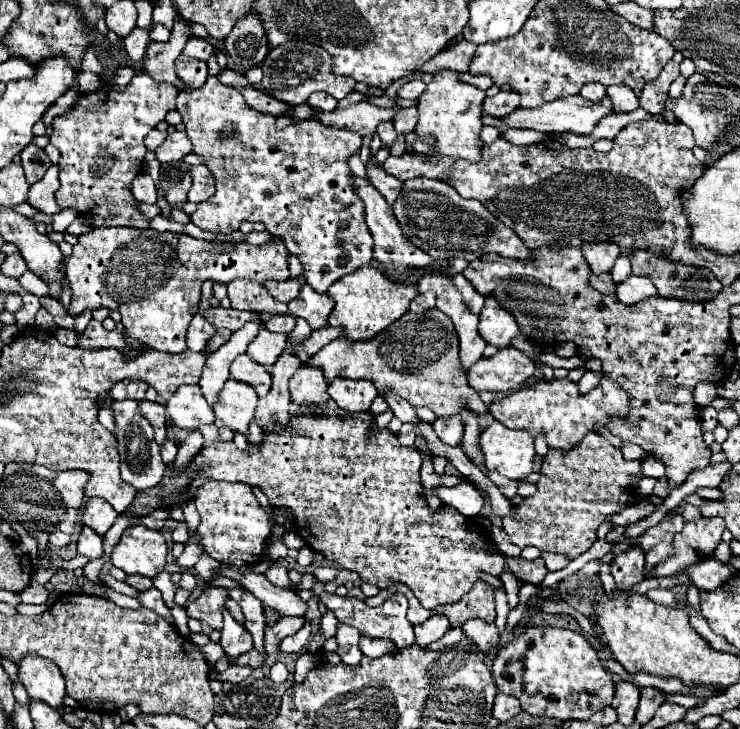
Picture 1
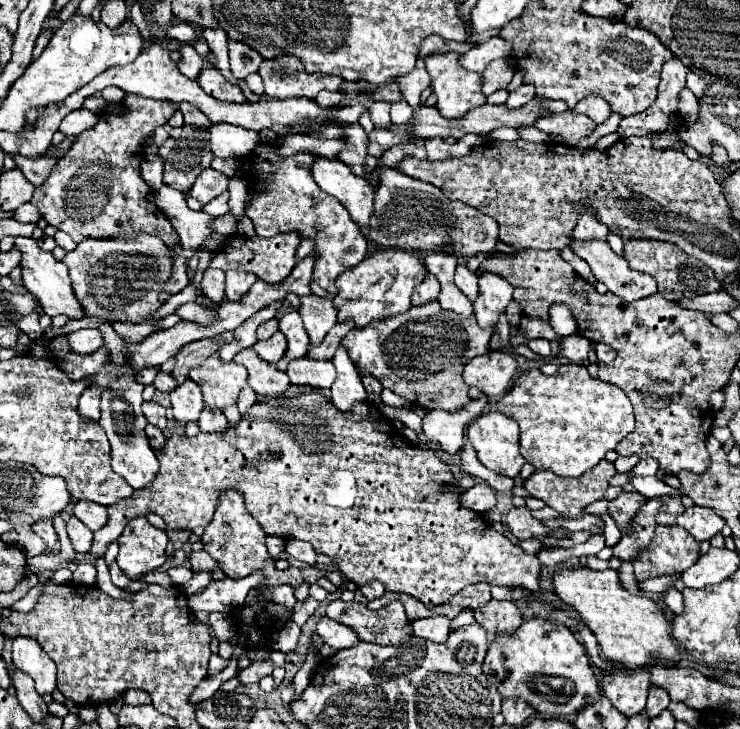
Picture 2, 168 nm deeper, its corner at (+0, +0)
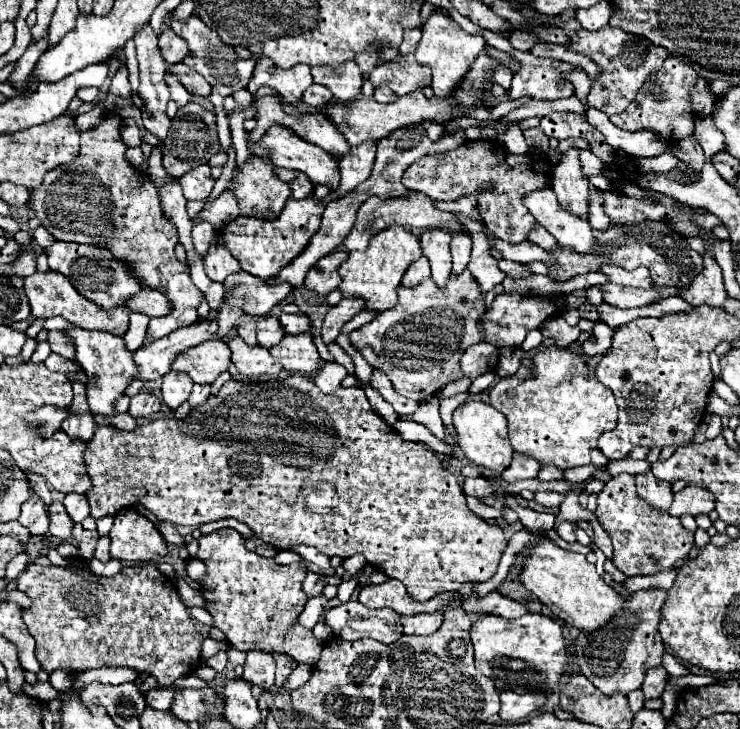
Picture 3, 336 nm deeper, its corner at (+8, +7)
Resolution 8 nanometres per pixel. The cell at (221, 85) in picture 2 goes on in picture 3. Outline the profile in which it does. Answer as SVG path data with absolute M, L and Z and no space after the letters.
M177 63L171 67L171 73L177 75L177 79L185 85L185 89L197 93L197 95L203 95L203 97L209 97L213 87L207 83L207 79L203 79L203 75L199 75L197 71L191 71L191 67L187 67L185 63Z

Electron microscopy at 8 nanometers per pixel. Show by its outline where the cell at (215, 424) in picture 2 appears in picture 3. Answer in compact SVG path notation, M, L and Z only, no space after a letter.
M195 385L193 391L191 391L191 397L189 397L189 405L191 405L191 409L203 405L203 403L209 399L209 395L211 395L209 385Z

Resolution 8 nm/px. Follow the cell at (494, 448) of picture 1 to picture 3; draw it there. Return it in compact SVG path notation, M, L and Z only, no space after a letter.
M469 401L469 403L459 405L453 411L453 425L459 435L459 447L463 449L469 461L473 461L479 467L489 469L495 475L501 475L501 471L509 467L511 457L513 457L513 447L507 435L507 419L503 417L501 411L481 401Z

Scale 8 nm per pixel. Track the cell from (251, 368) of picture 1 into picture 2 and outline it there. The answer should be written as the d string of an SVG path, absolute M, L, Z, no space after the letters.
M253 348L241 350L233 360L247 368L247 372L249 372L247 382L255 390L255 394L277 396L277 394L283 394L291 384L285 372L281 372L275 364L261 360Z

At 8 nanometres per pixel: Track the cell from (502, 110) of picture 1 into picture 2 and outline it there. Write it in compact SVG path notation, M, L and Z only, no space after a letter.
M521 84L517 90L509 92L507 106L511 106L511 108L519 108L519 106L527 104L529 100L533 100L533 96L535 96L535 86L531 86L531 84Z

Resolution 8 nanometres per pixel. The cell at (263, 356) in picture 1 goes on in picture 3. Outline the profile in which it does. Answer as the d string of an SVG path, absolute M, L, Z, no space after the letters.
M267 315L257 321L257 343L261 347L265 347L265 349L275 347L283 339L283 335L285 335L285 331L275 315Z

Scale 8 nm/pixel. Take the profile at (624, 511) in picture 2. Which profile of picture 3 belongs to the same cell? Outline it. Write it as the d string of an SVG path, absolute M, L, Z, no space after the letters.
M617 475L605 483L603 491L597 495L595 515L613 541L615 567L627 577L653 575L657 571L673 569L679 559L689 557L693 547L693 533L689 533L677 517L649 507L647 501L637 495L633 475Z

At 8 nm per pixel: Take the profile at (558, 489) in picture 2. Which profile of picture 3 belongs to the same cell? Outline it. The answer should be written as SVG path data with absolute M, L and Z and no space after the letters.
M541 467L537 479L539 481L559 481L559 479L563 479L563 471L557 467Z

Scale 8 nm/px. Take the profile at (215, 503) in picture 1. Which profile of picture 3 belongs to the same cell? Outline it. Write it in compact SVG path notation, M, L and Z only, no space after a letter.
M217 529L209 535L201 535L199 551L195 557L207 565L207 575L201 581L203 591L207 591L211 597L211 603L207 603L207 611L213 615L215 627L219 627L225 633L227 641L235 649L251 651L257 647L269 653L287 653L297 663L307 663L311 667L319 661L319 655L323 651L323 641L319 641L311 629L299 627L295 623L307 603L307 597L301 589L301 581L305 579L305 573L307 573L305 561L291 563L291 565L277 565L273 559L265 559L255 551L249 551L245 547L245 537L235 529Z

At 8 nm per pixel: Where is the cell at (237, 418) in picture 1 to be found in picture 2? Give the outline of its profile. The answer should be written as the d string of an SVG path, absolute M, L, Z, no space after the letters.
M215 352L193 368L189 378L201 386L207 406L223 410L229 404L237 404L237 394L247 384L247 370L241 364L223 362Z

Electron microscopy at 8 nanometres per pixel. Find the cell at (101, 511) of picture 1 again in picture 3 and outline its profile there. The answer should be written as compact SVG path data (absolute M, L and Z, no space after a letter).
M71 493L71 495L67 495L65 501L63 501L63 505L65 505L67 513L71 515L71 519L73 519L75 523L81 523L81 521L87 519L89 513L91 513L91 511L89 511L89 503L87 503L87 497L81 495L81 493Z

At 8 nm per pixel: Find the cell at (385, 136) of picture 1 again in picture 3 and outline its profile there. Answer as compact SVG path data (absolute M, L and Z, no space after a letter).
M413 53L405 55L405 57L397 57L389 63L381 63L377 65L371 75L369 81L373 87L385 85L389 87L393 93L397 95L407 95L415 89L423 89L431 83L431 71L423 65L419 65L413 57Z

